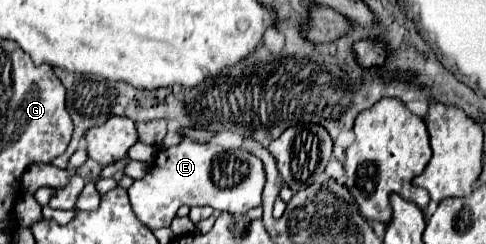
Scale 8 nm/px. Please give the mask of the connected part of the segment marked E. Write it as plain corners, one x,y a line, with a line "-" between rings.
183,138
181,144
163,148
157,152
147,174
133,182
129,188
129,200
135,216
149,228
169,228
177,208
187,206
211,206
215,210
227,210
235,216
247,214
251,208
261,206
261,192
265,186
263,162
245,150
223,150
217,144
199,144

